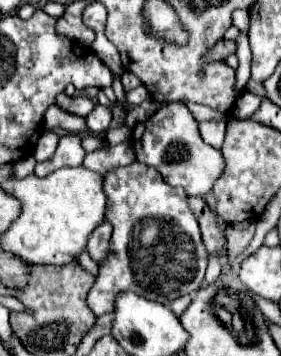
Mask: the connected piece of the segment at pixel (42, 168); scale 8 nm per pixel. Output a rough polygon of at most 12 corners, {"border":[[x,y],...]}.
{"border":[[78,134],[60,138],[54,156],[36,164],[40,178],[58,168],[80,166],[86,156]]}

